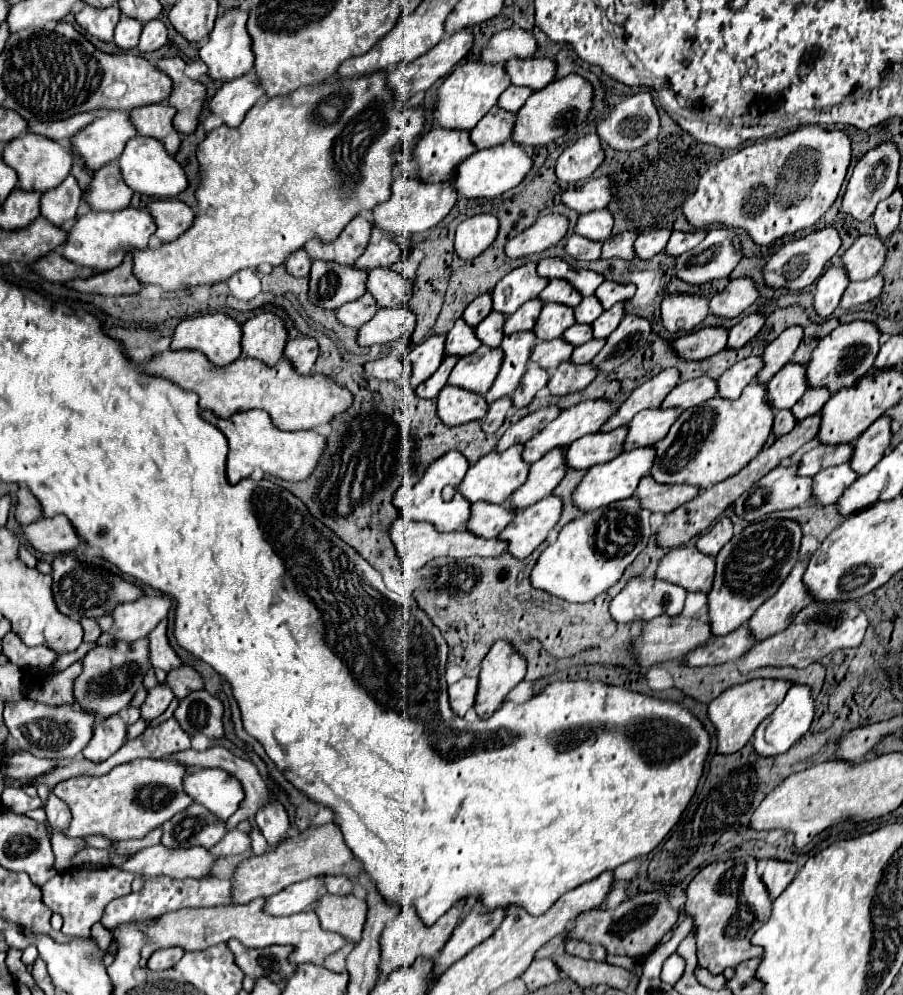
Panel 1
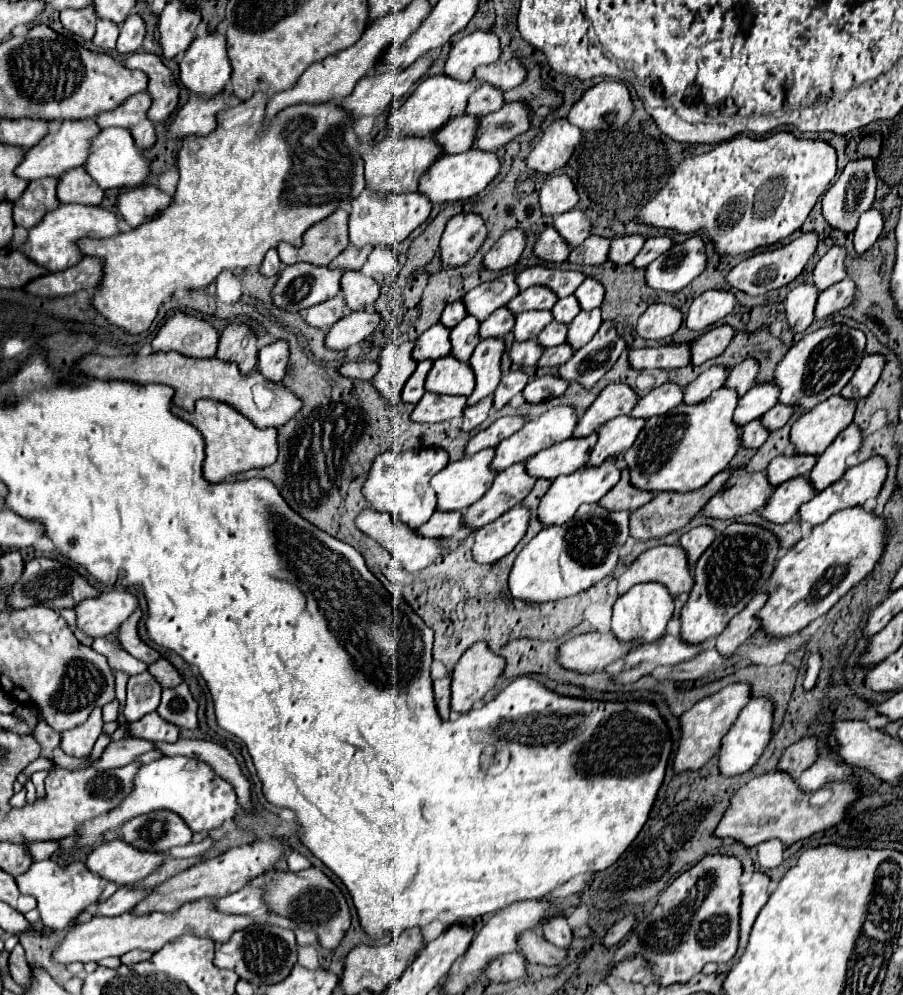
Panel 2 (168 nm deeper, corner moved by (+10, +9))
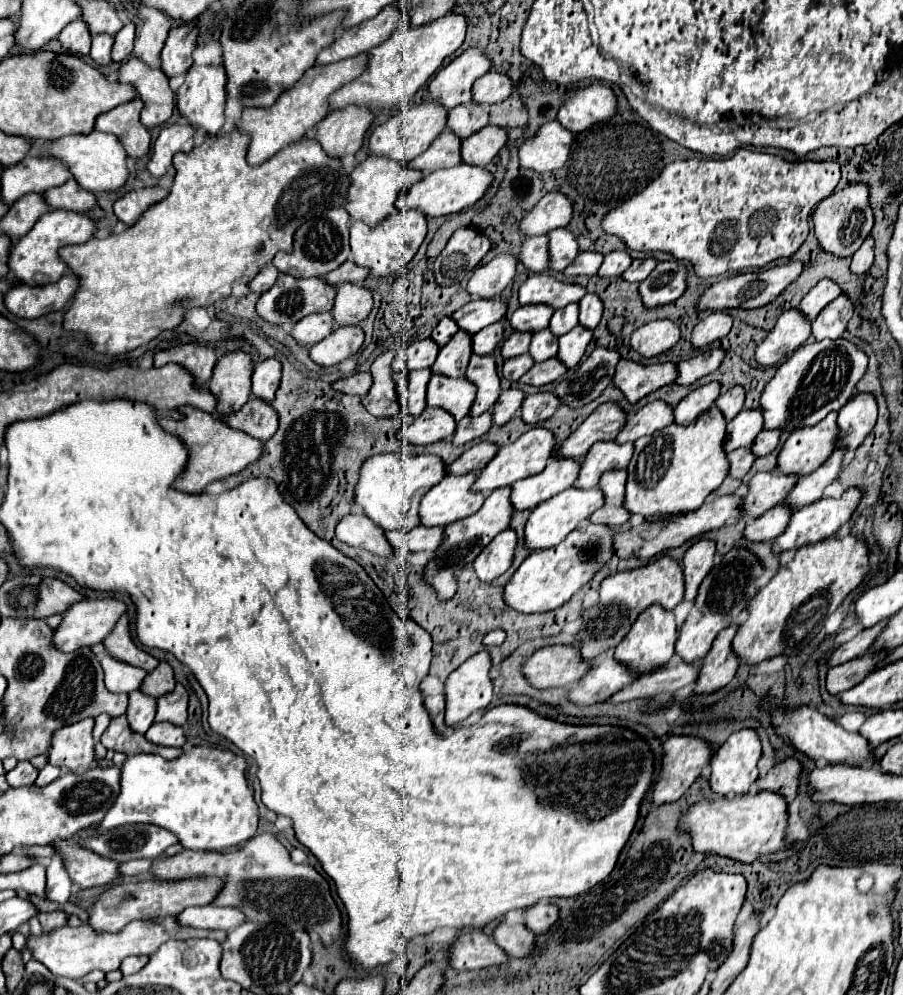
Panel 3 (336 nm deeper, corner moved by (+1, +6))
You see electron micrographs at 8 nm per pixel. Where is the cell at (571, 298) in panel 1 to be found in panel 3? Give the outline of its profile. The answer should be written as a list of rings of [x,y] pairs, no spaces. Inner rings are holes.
[[[529,305],[529,307],[519,307],[513,317],[511,317],[511,325],[515,331],[541,331],[545,327],[549,327],[549,319],[553,315],[553,307],[549,305]]]

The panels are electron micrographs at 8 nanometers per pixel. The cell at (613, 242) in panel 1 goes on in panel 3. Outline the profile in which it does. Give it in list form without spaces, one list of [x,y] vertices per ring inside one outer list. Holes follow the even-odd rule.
[[[581,251],[577,255],[577,259],[565,267],[565,275],[595,275],[597,269],[603,263],[603,253],[595,253],[595,251]]]

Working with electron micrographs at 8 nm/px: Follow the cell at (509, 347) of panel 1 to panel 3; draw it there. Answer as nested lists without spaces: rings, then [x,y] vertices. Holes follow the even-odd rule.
[[[473,355],[465,377],[469,377],[477,385],[477,397],[471,407],[471,415],[481,415],[489,411],[501,393],[501,381],[497,375],[495,357],[493,355]]]

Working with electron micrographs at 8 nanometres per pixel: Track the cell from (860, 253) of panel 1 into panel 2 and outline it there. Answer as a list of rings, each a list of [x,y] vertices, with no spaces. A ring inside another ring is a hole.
[[[832,246],[828,250],[828,254],[816,264],[816,268],[812,272],[812,278],[810,278],[810,284],[818,292],[824,292],[832,284],[844,280],[846,278],[844,258],[846,258],[846,248],[844,246]]]

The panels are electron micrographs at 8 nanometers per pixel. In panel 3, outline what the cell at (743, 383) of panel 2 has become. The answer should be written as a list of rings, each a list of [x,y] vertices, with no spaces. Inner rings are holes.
[[[733,385],[729,391],[721,393],[715,403],[721,407],[721,411],[725,411],[725,419],[733,419],[743,409],[745,387],[743,385]]]

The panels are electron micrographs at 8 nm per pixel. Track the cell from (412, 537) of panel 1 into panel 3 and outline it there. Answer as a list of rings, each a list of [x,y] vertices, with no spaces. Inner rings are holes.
[[[361,511],[341,519],[341,523],[337,525],[337,537],[349,545],[363,547],[375,555],[393,557],[393,547],[385,539],[383,527],[379,527],[371,519],[365,519]]]

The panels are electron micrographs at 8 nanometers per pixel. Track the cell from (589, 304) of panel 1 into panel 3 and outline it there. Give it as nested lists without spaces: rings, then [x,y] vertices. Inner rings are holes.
[[[571,303],[571,305],[563,307],[561,311],[555,311],[555,313],[553,313],[549,329],[551,329],[557,337],[561,337],[561,335],[565,335],[567,331],[571,331],[577,323],[579,323],[579,307],[577,307],[577,303]]]

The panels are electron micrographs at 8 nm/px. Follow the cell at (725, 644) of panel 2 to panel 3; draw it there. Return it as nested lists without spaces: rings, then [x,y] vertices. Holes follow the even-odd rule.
[[[729,625],[717,635],[709,655],[703,659],[695,693],[713,693],[725,687],[735,677],[741,659],[735,655],[731,641],[737,631],[739,631],[739,625]]]

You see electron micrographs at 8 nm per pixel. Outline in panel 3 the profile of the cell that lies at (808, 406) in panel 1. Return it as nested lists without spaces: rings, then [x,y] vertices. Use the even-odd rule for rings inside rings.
[[[763,429],[751,447],[753,451],[757,451],[757,455],[767,455],[779,445],[779,439],[781,439],[781,429]]]

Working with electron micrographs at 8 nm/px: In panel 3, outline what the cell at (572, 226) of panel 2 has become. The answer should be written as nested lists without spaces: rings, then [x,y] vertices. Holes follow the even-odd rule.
[[[561,227],[557,231],[549,233],[549,255],[551,255],[551,269],[563,271],[567,265],[573,263],[573,259],[579,253],[577,237],[571,229]]]

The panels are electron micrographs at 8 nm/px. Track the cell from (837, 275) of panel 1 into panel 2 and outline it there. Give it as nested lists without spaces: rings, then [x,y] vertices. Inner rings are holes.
[[[802,284],[786,296],[784,300],[786,320],[788,320],[788,328],[794,334],[804,332],[812,324],[816,300],[818,300],[818,294],[810,284]]]

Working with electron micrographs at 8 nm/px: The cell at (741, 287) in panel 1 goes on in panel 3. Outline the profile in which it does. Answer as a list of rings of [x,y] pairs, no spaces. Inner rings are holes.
[[[713,311],[711,315],[707,315],[705,319],[701,319],[695,329],[693,329],[693,337],[691,337],[691,343],[693,347],[705,347],[705,345],[711,345],[715,343],[717,339],[725,337],[731,329],[731,323],[733,323],[733,317],[725,311]]]

